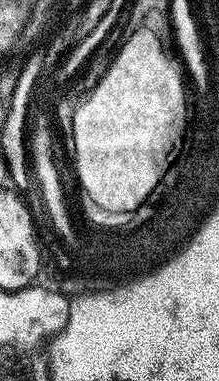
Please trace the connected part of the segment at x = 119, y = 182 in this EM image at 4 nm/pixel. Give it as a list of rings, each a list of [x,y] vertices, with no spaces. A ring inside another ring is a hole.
[[[146,25],[140,27],[137,32],[126,34],[124,36],[125,44],[117,51],[117,56],[113,59],[113,64],[106,69],[102,75],[101,81],[96,85],[93,92],[82,101],[71,115],[71,132],[77,137],[77,145],[72,149],[72,162],[77,163],[77,180],[79,187],[89,187],[89,191],[93,191],[93,199],[97,199],[97,203],[105,203],[105,207],[117,207],[117,211],[121,211],[121,207],[133,207],[133,203],[141,203],[141,199],[145,196],[145,191],[149,191],[149,187],[153,187],[153,183],[157,183],[157,175],[161,175],[161,167],[165,167],[165,151],[169,151],[173,139],[177,139],[177,131],[181,131],[181,114],[187,110],[185,104],[185,83],[181,80],[183,77],[182,68],[179,66],[178,60],[165,52],[165,47],[161,44],[161,39],[151,29],[152,26]]]

